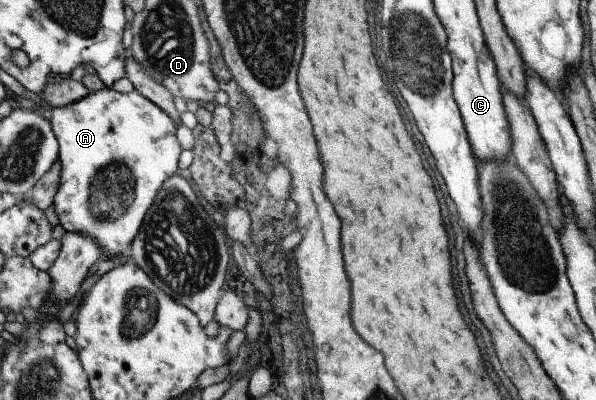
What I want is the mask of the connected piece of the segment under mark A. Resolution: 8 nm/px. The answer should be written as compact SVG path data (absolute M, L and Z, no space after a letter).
M112 88L89 93L70 105L51 108L48 115L54 138L59 147L60 177L52 207L58 224L65 232L74 231L90 237L106 257L126 255L126 247L142 224L144 213L154 201L162 183L175 174L181 152L175 137L174 121L135 90L120 94Z

